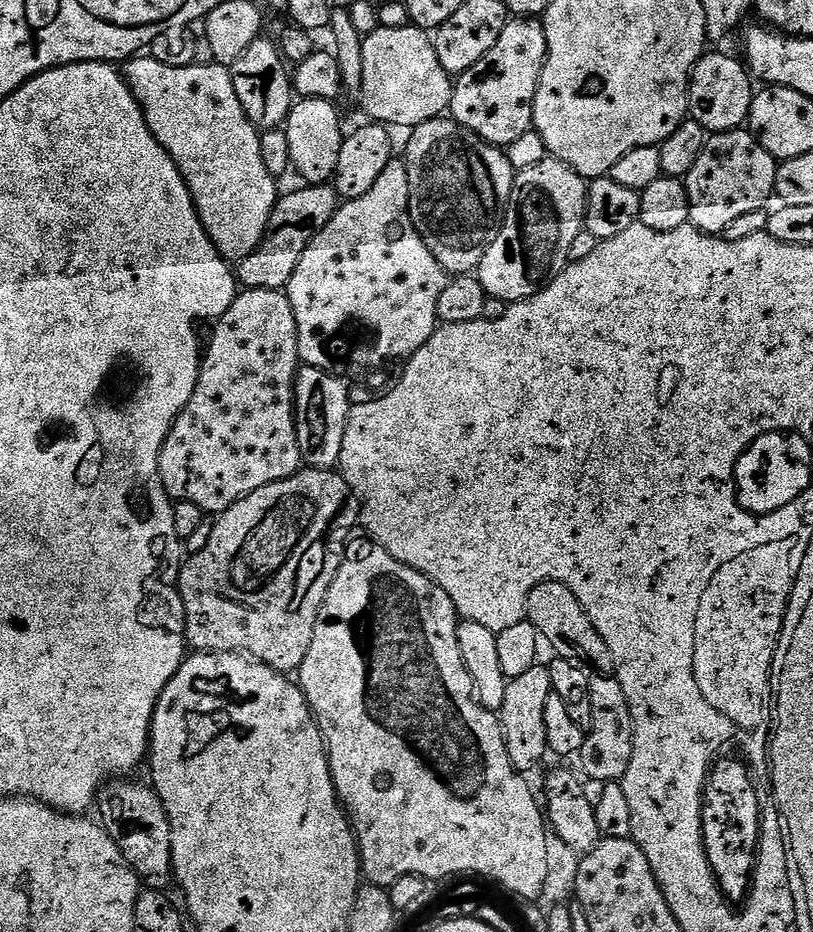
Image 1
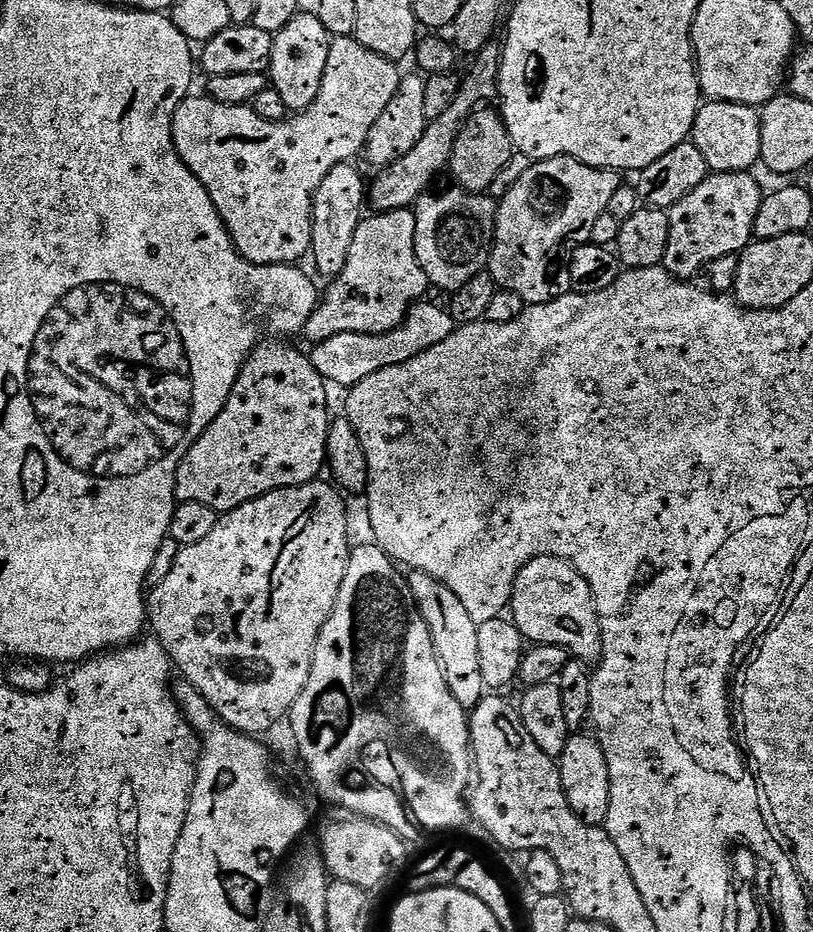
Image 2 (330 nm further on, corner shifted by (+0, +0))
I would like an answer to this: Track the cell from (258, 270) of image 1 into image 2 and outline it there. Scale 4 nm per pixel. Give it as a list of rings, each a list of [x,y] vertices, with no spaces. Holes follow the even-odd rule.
[[[499,43],[486,45],[481,52],[475,53],[472,69],[460,80],[460,89],[450,102],[449,108],[442,118],[431,121],[422,134],[422,142],[406,154],[406,158],[398,158],[389,168],[381,168],[375,173],[376,181],[370,184],[370,204],[377,213],[393,212],[403,208],[412,208],[421,196],[433,187],[432,184],[440,175],[445,175],[446,169],[452,163],[452,151],[456,145],[458,134],[466,126],[466,122],[478,110],[485,107],[487,100],[495,101],[500,90],[500,59],[504,53]],[[432,184],[432,185],[431,185]]]

